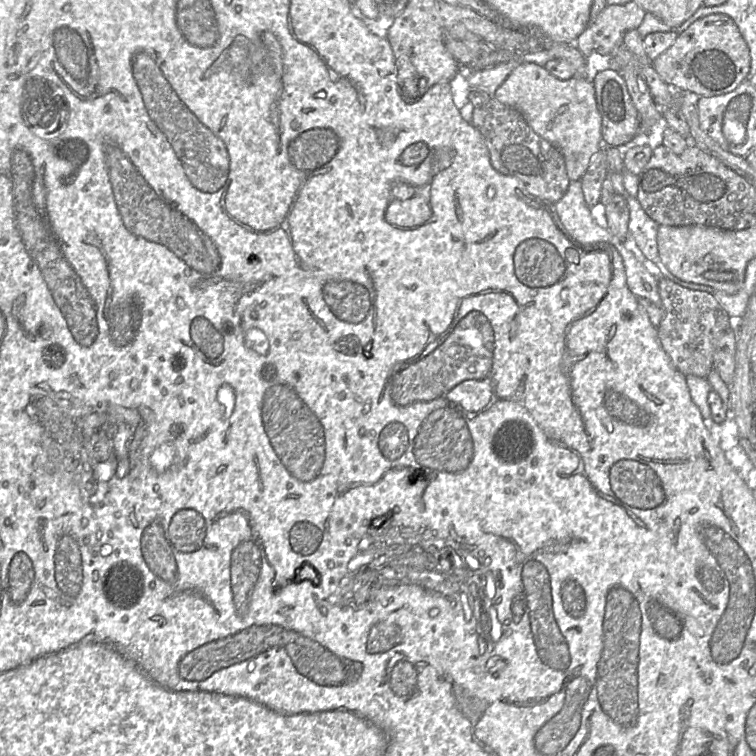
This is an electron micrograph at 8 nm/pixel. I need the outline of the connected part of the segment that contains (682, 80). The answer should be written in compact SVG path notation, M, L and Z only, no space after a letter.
M710 14L696 20L677 35L672 46L652 61L669 86L682 93L717 96L735 90L750 70L751 57L746 41L734 20L725 14Z

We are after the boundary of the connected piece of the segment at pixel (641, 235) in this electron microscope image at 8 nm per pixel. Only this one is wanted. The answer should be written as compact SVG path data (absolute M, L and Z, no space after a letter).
M608 172L606 177L610 177L615 193L623 196L627 201L630 213L628 231L643 255L656 264L665 278L674 281L675 284L690 290L704 291L714 296L714 293L718 290L707 285L685 282L669 271L663 264L658 251L657 234L659 224L647 215L637 198L630 196L626 191L622 174Z

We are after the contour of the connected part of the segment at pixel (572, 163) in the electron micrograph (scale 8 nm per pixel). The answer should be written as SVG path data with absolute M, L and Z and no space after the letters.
M525 62L511 72L493 97L517 110L537 135L562 153L571 182L582 179L593 155L602 147L602 117L593 82L584 77L560 80L544 67Z

